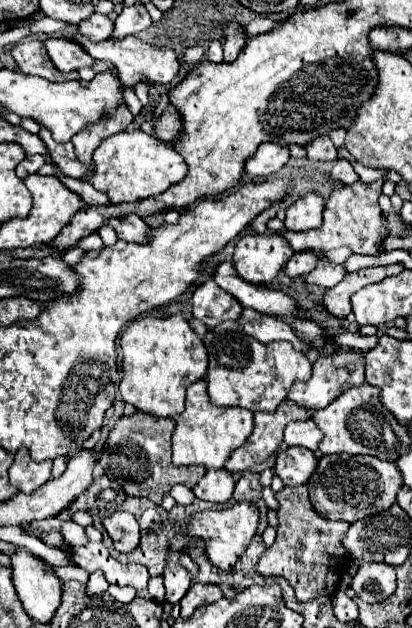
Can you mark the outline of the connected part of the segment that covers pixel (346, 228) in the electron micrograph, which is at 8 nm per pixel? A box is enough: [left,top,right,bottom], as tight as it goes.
[279,178,387,254]

